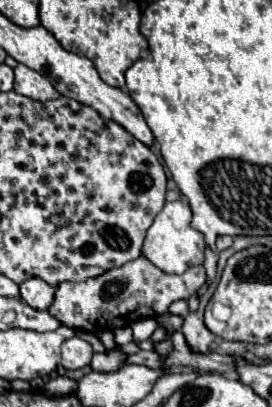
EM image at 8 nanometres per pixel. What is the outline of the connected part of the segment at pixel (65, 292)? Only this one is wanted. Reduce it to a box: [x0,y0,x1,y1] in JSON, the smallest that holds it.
[48,256,206,334]

